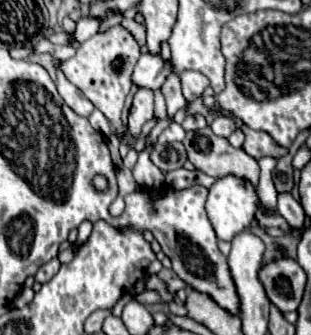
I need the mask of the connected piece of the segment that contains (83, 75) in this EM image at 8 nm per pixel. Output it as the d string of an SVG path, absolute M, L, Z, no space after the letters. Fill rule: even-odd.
M116 25L106 33L96 33L94 37L81 43L74 57L60 63L60 71L66 75L66 79L78 87L85 97L94 103L94 107L98 107L106 115L106 119L116 127L116 133L124 135L124 141L128 143L134 143L134 139L122 127L120 113L122 113L126 95L130 93L130 87L132 87L130 75L138 57L140 57L140 47L134 41L134 37L124 27ZM116 61L118 61L118 71L114 67Z

